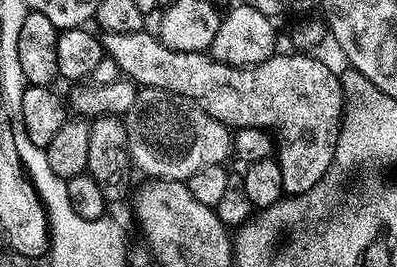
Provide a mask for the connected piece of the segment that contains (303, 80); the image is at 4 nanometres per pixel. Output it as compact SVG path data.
M149 31L119 35L105 33L103 44L108 60L115 61L124 76L138 87L162 89L185 97L198 105L207 115L221 121L230 130L255 127L275 134L275 160L281 165L282 187L292 195L309 191L323 178L324 173L337 154L337 140L341 129L341 119L345 115L345 93L341 89L340 76L332 73L321 61L316 61L308 52L284 51L268 57L263 63L248 67L219 65L208 52L172 50L161 42L161 38Z

